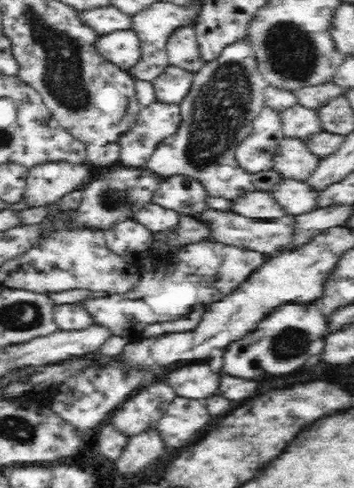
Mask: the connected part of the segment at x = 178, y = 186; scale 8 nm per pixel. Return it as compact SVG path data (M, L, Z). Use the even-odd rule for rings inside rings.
M177 173L160 182L159 190L151 202L175 210L183 216L197 217L209 210L207 198L210 197L203 181L185 173Z

